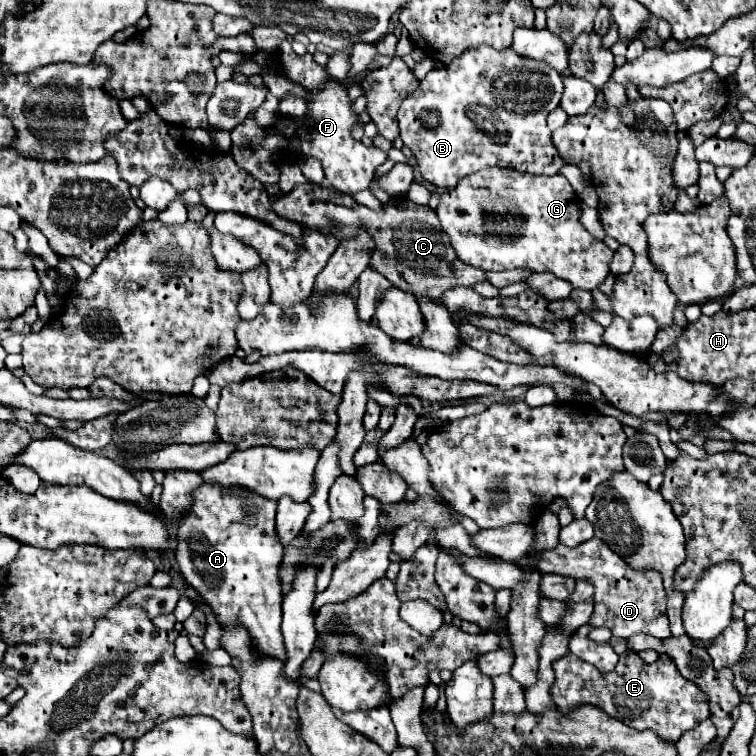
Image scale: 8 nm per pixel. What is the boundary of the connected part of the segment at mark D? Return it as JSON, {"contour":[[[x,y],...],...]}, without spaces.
{"contour":[[[591,538],[577,548],[567,548],[563,544],[535,552],[533,556],[523,556],[517,560],[519,566],[531,566],[541,576],[561,574],[571,578],[587,578],[595,586],[595,612],[589,618],[587,626],[609,628],[617,638],[629,638],[633,634],[651,634],[655,638],[669,638],[669,620],[667,620],[667,590],[663,588],[661,574],[657,570],[633,570],[619,554],[607,548],[599,538]]]}

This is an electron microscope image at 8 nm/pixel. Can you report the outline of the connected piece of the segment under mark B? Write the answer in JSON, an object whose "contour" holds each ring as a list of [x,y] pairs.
{"contour":[[[481,46],[467,50],[449,66],[433,68],[419,82],[419,88],[403,100],[397,114],[401,140],[417,158],[423,178],[439,188],[453,188],[467,174],[479,172],[487,166],[511,166],[531,174],[553,176],[567,162],[563,162],[551,146],[551,130],[547,130],[545,118],[555,106],[559,106],[561,94],[561,74],[543,62],[519,58],[519,54],[509,48],[493,50],[489,46]]]}

